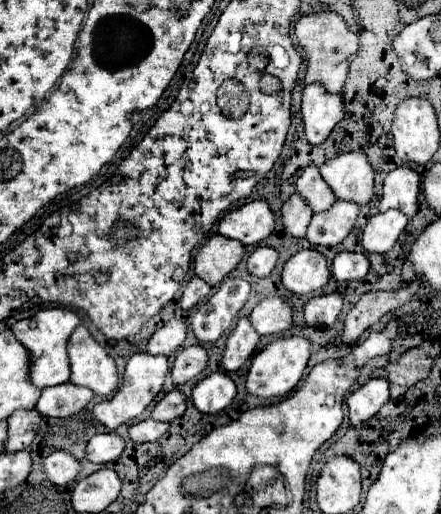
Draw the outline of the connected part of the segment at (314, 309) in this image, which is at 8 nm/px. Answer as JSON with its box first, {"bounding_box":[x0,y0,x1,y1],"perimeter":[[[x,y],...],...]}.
{"bounding_box":[304,293,342,329],"perimeter":[[[340,293],[316,295],[306,303],[304,319],[310,327],[324,329],[324,327],[330,327],[336,323],[340,311],[342,311],[342,295]]]}

